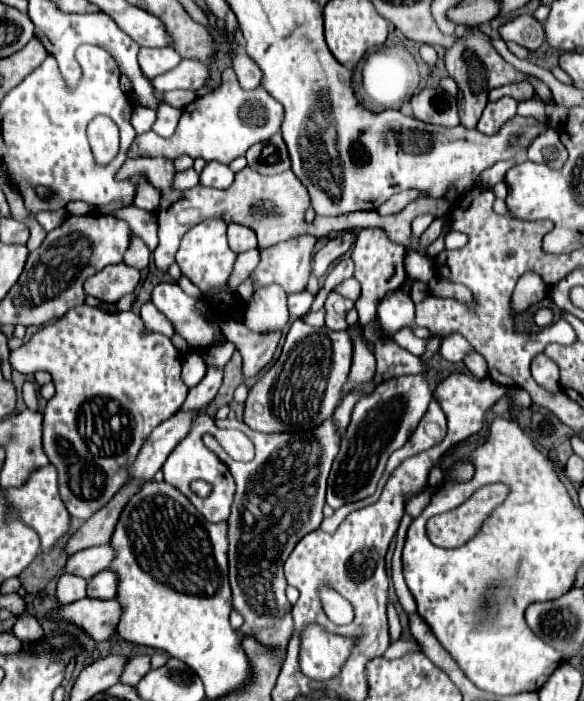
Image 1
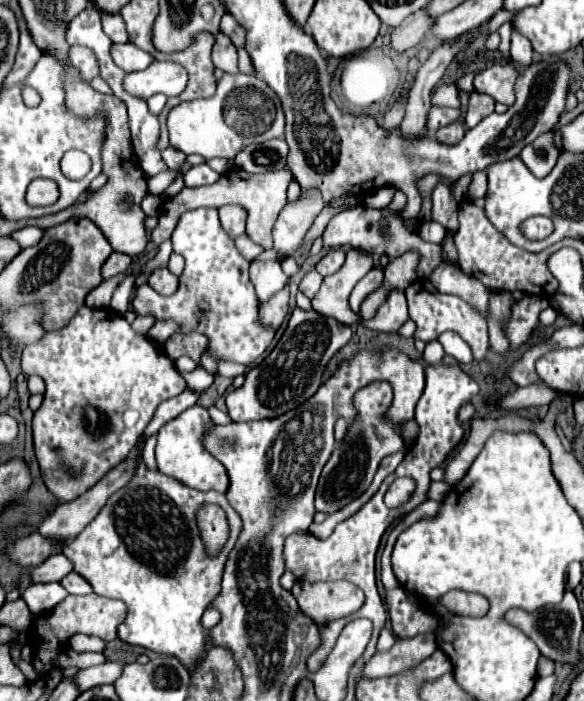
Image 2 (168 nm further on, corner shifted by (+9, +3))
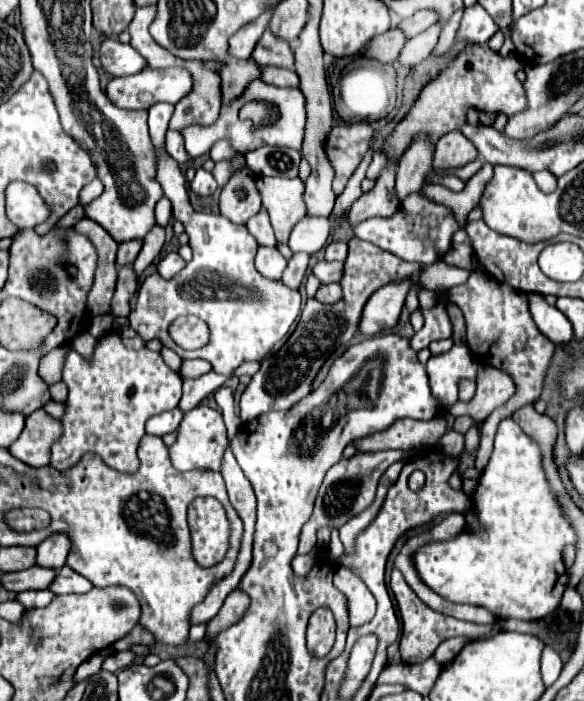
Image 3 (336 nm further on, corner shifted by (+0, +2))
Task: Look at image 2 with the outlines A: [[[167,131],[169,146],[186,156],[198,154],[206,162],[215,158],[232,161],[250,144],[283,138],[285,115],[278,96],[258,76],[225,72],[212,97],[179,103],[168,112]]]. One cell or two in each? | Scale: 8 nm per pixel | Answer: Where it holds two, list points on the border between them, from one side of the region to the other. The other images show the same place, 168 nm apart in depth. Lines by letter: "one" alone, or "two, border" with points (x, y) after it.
A: one

